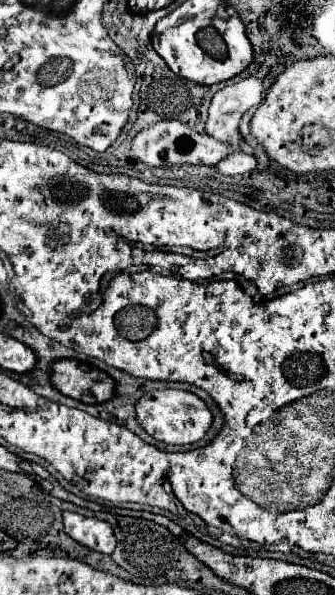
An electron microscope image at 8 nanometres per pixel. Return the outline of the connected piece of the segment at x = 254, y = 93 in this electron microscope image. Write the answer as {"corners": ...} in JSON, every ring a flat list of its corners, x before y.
{"corners":[[242,79,234,85,228,85,216,91,204,133,212,135,218,141,232,143,232,147,240,141,238,123,242,115,250,109,260,105,263,100,264,89,258,79]]}

